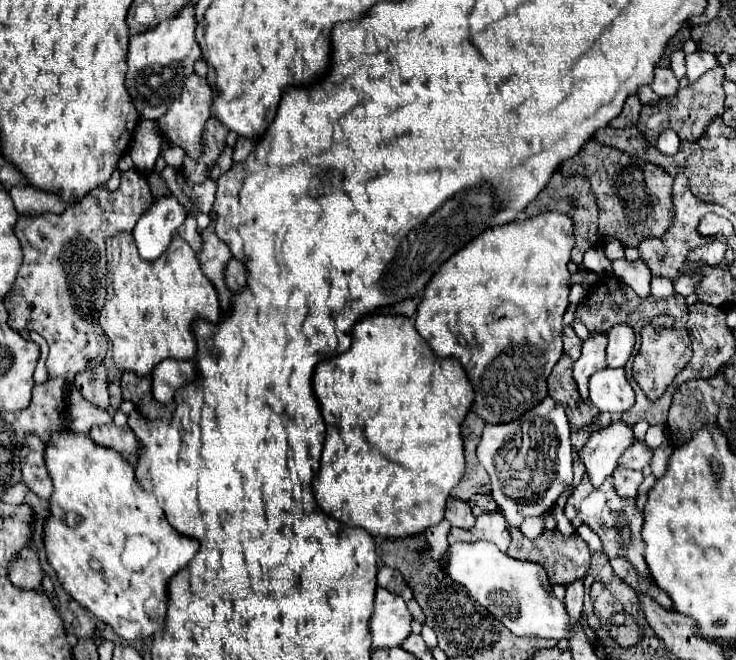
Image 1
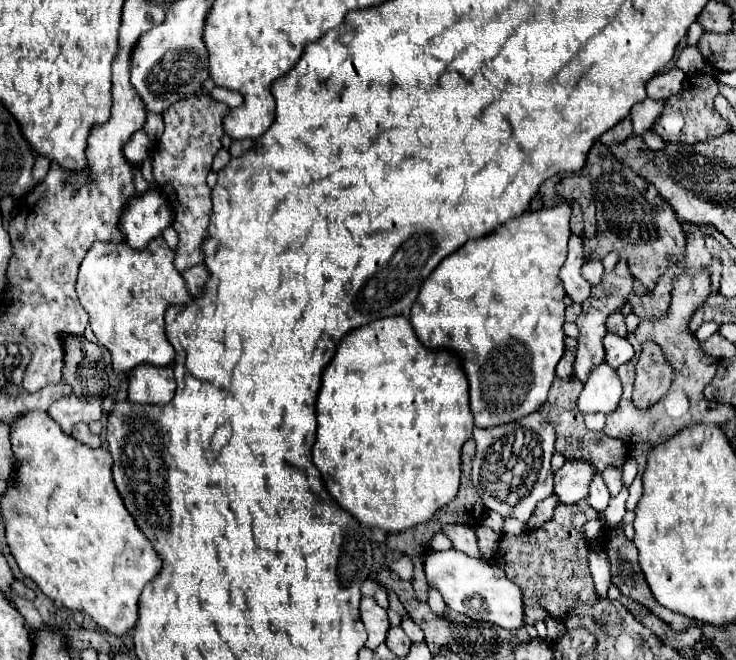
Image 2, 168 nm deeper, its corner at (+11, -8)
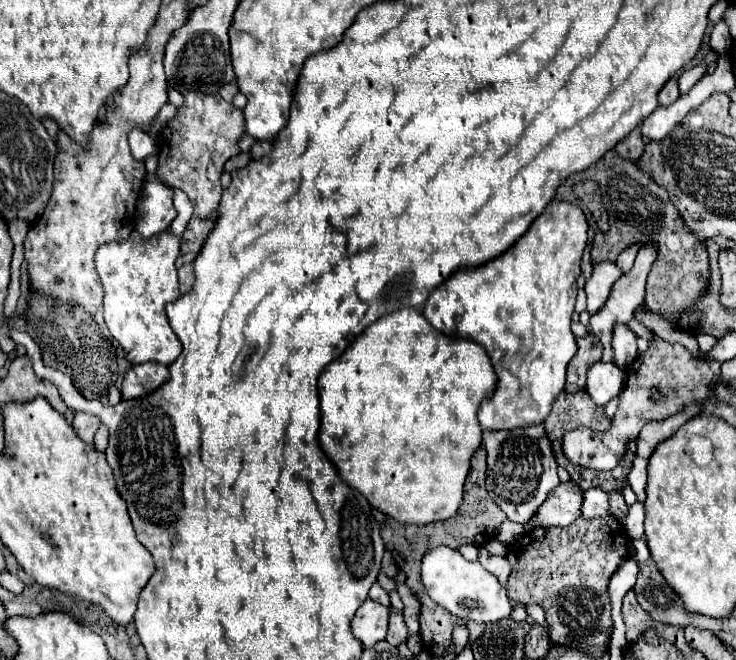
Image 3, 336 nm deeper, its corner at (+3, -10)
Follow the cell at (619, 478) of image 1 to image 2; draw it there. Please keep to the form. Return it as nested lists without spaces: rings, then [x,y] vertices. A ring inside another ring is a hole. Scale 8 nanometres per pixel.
[[[596,474],[596,478],[594,478],[594,480],[592,480],[592,484],[590,484],[588,504],[590,504],[594,510],[602,512],[602,510],[608,506],[608,500],[610,500],[610,490],[608,490],[606,482],[602,480],[602,476],[600,476],[600,474]]]

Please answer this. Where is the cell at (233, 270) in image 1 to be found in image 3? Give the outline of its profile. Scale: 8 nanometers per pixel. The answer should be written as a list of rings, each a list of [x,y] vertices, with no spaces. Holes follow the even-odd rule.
[[[184,264],[182,268],[178,268],[178,280],[180,280],[180,292],[182,292],[182,294],[190,292],[192,282],[194,282],[194,270],[192,270],[192,264]]]

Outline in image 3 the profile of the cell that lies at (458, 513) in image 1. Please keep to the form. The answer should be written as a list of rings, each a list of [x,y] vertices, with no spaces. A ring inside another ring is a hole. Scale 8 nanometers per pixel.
[[[478,546],[480,548],[480,564],[490,572],[490,574],[496,574],[496,578],[500,580],[502,586],[506,586],[506,580],[512,572],[510,568],[510,562],[506,558],[498,558],[498,556],[492,556],[488,554],[488,550],[484,546]]]

